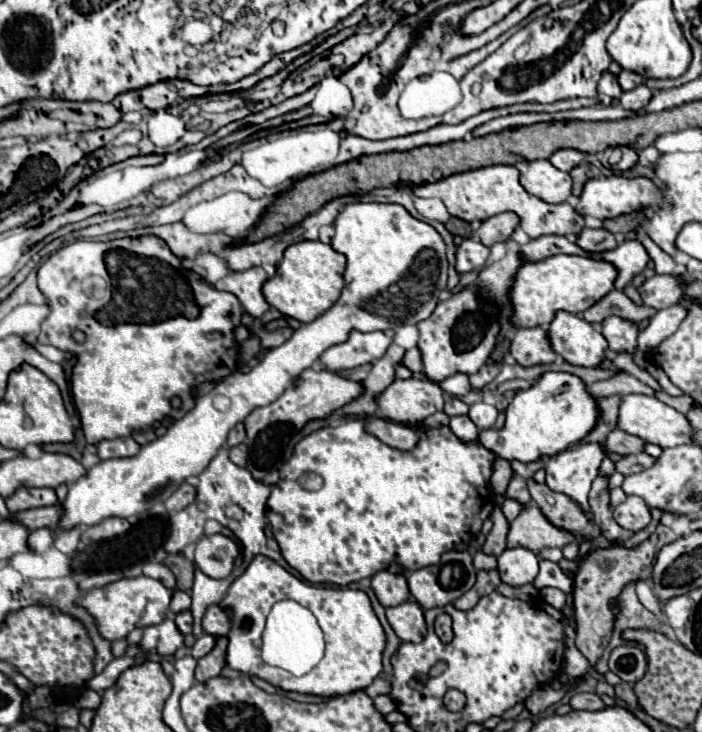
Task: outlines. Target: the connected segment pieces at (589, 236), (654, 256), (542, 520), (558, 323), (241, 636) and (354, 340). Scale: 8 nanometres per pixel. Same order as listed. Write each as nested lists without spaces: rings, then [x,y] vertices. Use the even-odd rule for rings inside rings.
[[[582,229],[576,241],[578,247],[582,247],[588,253],[602,253],[616,247],[616,239],[606,229]]]
[[[637,232],[637,239],[647,250],[657,274],[685,274],[686,267],[677,264],[671,256],[662,251],[644,232]]]
[[[530,503],[520,511],[520,515],[510,523],[506,537],[508,549],[530,547],[534,553],[538,553],[542,547],[564,547],[566,543],[570,543],[570,535],[550,525],[542,511],[538,511],[536,503]]]
[[[556,311],[548,327],[548,341],[554,353],[580,367],[596,367],[608,349],[606,339],[596,327],[568,311]]]
[[[258,555],[252,559],[246,571],[238,579],[234,579],[234,583],[230,585],[230,589],[226,591],[224,599],[218,605],[230,611],[230,621],[232,621],[228,633],[228,647],[226,647],[226,667],[240,671],[244,675],[254,675],[258,679],[264,679],[282,691],[296,691],[318,697],[346,695],[368,687],[382,671],[382,651],[386,647],[386,635],[364,591],[310,585],[294,577],[286,569],[282,569],[272,559]],[[280,599],[294,599],[296,603],[308,607],[318,619],[318,625],[326,637],[326,653],[322,661],[302,677],[294,677],[284,669],[270,667],[260,657],[264,621],[272,605]]]
[[[392,329],[372,331],[372,333],[352,331],[344,343],[338,343],[338,345],[332,345],[330,349],[326,349],[320,359],[330,371],[352,369],[358,365],[374,363],[376,359],[380,359],[386,353],[392,339],[394,339]]]

